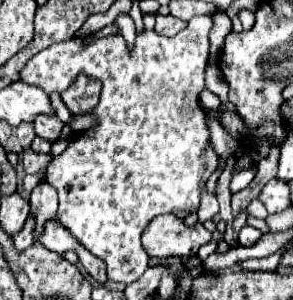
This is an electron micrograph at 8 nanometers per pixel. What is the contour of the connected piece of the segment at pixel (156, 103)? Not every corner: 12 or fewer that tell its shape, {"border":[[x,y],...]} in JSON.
{"border":[[210,16],[52,44],[20,80],[102,82],[54,156],[58,222],[132,284],[154,216],[220,170]]}

